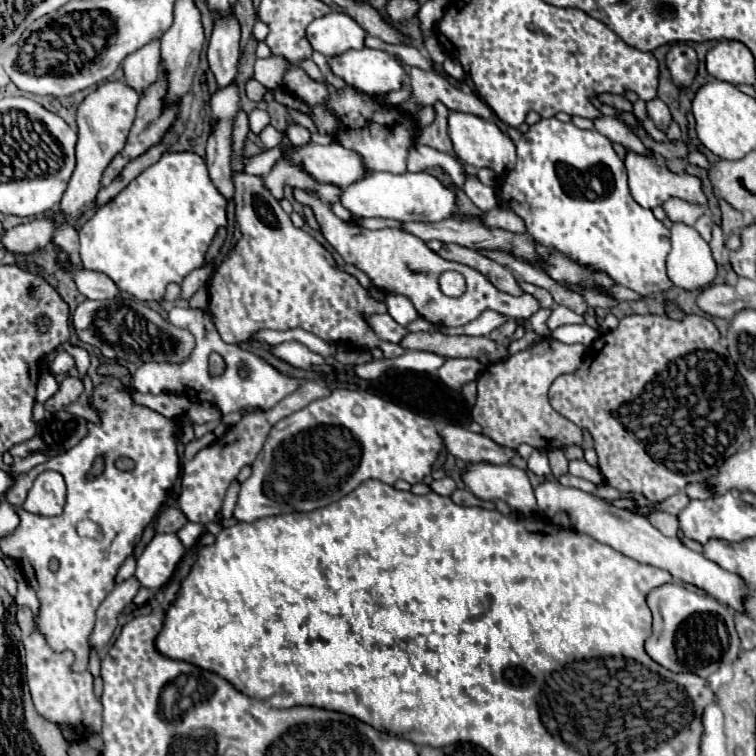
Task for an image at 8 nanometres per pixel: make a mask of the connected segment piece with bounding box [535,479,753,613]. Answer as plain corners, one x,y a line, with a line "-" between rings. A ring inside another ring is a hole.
555,479
541,483
535,489
535,497
537,497
537,511
541,511
543,517
553,517
559,511
567,511
571,519
571,527
575,531
583,531
601,543
607,543
609,547
613,547
615,551
621,551
623,555
635,559
637,563
645,563
645,565
653,565
653,567
669,571
675,579
695,585
697,589
705,591
707,597
717,599
719,603
727,605
735,613
747,613
745,601
747,597
753,595
753,589
737,573
725,571
717,563
709,561
705,555
691,551
687,545
681,543
679,537
665,537
645,517
633,515
625,509
617,509
609,505
607,501
597,499
585,491
561,487

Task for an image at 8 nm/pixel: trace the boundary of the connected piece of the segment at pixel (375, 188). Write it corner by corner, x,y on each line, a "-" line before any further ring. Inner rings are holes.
367,173
363,179
341,189
339,201
357,219
365,217
387,217
397,221
441,221
453,215
457,209
455,193
445,189
439,179
429,173

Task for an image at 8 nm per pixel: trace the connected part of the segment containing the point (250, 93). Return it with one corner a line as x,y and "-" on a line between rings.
255,79
247,81
247,97
251,101
261,101
265,97
265,93
267,93
267,89
259,81
255,81

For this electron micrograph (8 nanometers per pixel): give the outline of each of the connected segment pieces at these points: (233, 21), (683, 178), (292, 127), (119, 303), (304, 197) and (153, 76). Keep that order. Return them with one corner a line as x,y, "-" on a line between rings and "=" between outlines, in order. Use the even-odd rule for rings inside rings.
233,13
217,15
209,49
207,49
207,59
219,87
233,83
237,75
237,65
239,65
239,55
241,55
239,33
241,33
239,23
=
627,149
625,167
627,167
627,175
629,175
631,195
645,209
653,209
657,205
663,205
669,197
679,197
679,199
693,203
693,205
707,205
707,197
701,189
701,179
695,175
689,175
685,171
679,171
679,173
671,171
665,165
665,159
655,155
655,153
651,153
651,157
639,157
639,153
=
289,123
287,129
285,129
285,135
287,135
287,139
293,145
305,145
305,143
309,143
309,131
303,125
299,125
299,123
=
115,297
109,301
83,301
71,315
71,325
79,341
101,351
105,359
117,363
183,363
195,349
195,337
187,329
179,329
163,319
157,311
143,305
135,297
=
293,189
293,193
301,205
309,205
313,209
315,219
321,225
321,233
335,247
335,251
345,259
345,263
351,263
351,265
359,267
363,273
367,273
373,279
377,289
401,293
401,295
409,297
413,307
419,311
419,315
431,323
441,323
447,327
461,327
461,325
467,325
473,319
477,319
479,313
485,309
493,309
493,311
503,313
507,317
523,317
525,319
525,317
531,317
539,309
539,303
531,295
523,293
521,297
513,297
513,295
497,291
479,271
439,257
419,237
415,237
403,229
369,231
365,227
347,225
345,221
341,221
339,217
335,217
331,213
329,203
325,203
313,195
307,195
303,189
-
445,271
459,271
465,277
467,289
461,297
451,299
441,293
437,281
439,281
439,275
=
151,41
131,53
123,61
125,71
125,83
127,87
135,89
139,95
143,95
145,89
149,89
159,79
161,57
159,57
159,41

